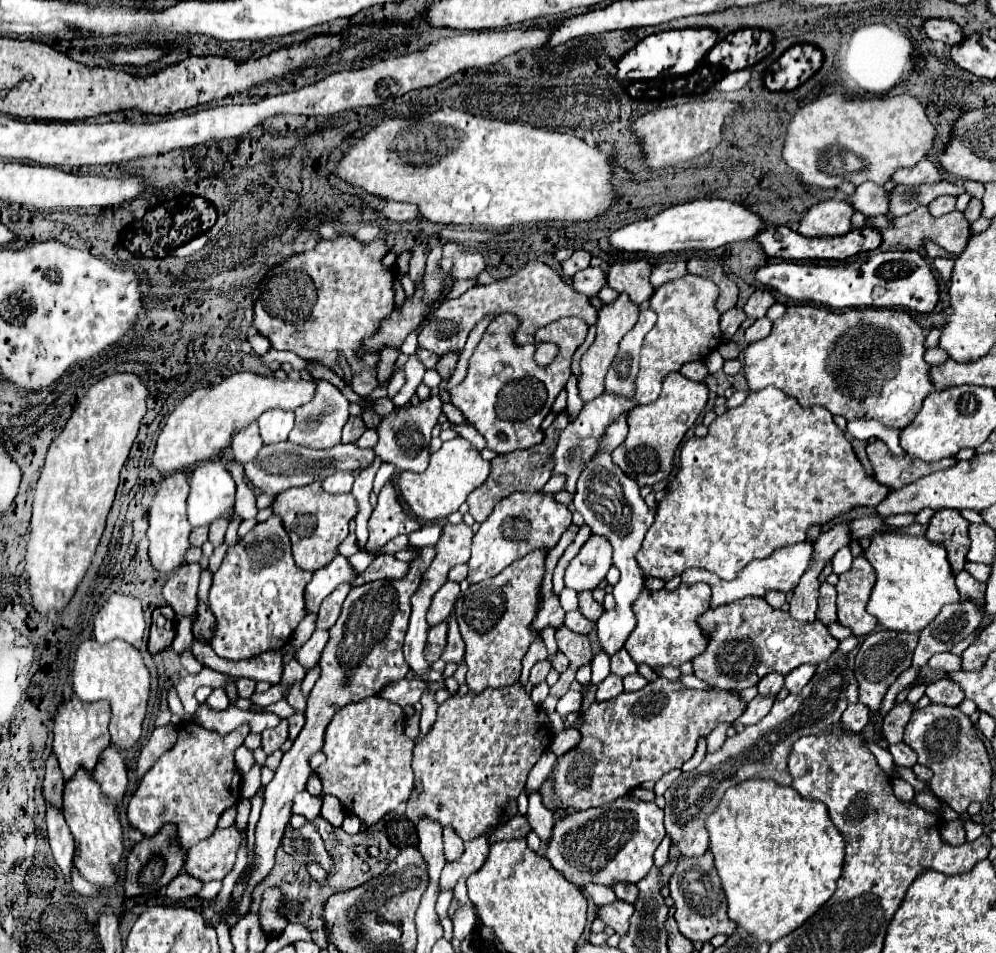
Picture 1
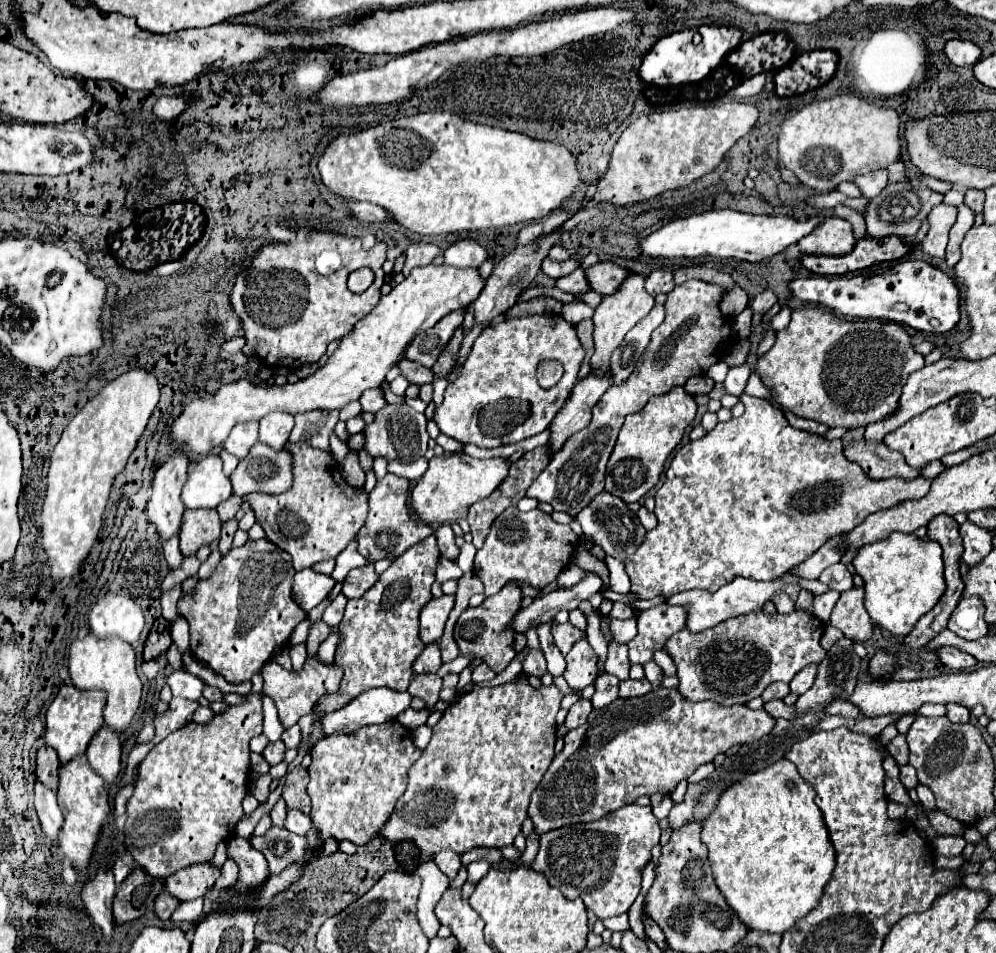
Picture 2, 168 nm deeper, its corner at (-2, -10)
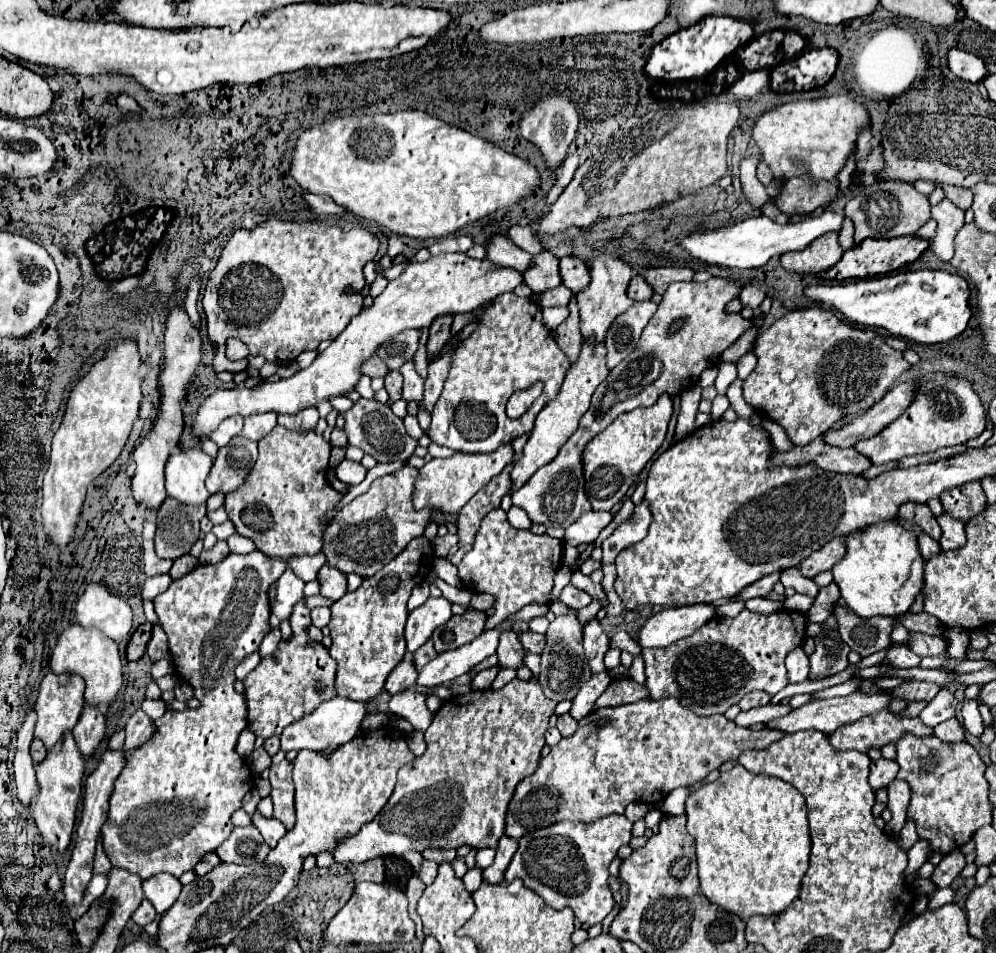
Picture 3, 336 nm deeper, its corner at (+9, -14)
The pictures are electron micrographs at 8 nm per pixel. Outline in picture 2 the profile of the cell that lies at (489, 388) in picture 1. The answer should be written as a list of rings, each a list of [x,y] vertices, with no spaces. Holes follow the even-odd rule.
[[[524,315],[516,319],[504,319],[502,323],[496,323],[482,331],[482,335],[476,339],[466,363],[462,365],[460,375],[446,387],[442,405],[436,407],[434,421],[440,429],[440,433],[460,441],[460,443],[474,443],[478,447],[500,447],[508,443],[518,443],[522,439],[528,439],[532,435],[542,433],[548,429],[550,421],[554,419],[560,405],[568,399],[578,371],[580,363],[584,359],[584,349],[576,337],[576,331],[570,323],[566,323],[562,317],[556,319],[554,315]],[[544,359],[556,359],[564,367],[562,379],[552,389],[542,389],[536,383],[536,363]]]

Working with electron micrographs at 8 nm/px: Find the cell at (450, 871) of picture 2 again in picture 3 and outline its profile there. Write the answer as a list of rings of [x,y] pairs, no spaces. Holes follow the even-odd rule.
[[[423,861],[423,867],[421,867],[421,881],[425,885],[431,885],[437,877],[437,863],[435,861]]]

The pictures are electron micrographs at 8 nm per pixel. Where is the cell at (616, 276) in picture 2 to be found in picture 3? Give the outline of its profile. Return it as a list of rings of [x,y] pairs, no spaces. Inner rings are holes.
[[[563,257],[559,261],[559,269],[561,269],[563,285],[569,287],[573,293],[579,293],[585,287],[589,287],[591,273],[589,273],[589,265],[585,261],[581,261],[577,257]]]

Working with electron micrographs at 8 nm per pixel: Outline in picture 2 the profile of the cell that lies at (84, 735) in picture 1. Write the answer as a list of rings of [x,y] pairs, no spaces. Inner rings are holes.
[[[62,685],[56,699],[46,711],[46,745],[54,747],[60,763],[68,763],[72,757],[86,753],[86,747],[94,733],[104,725],[104,691],[80,691],[72,685]]]

